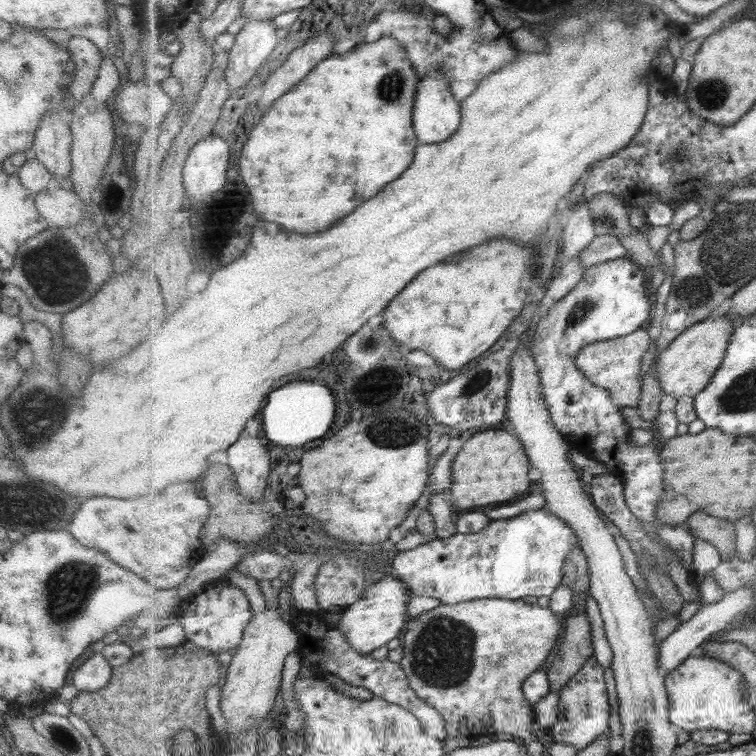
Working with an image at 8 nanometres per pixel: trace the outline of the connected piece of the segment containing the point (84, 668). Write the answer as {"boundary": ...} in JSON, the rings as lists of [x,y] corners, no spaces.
{"boundary":[[[101,652],[93,655],[83,662],[71,676],[71,684],[83,693],[90,693],[103,688],[111,678],[111,668]]]}

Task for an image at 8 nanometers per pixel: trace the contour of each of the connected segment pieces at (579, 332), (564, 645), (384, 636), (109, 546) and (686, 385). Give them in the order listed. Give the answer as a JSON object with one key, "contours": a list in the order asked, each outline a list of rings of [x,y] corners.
{"contours":[[[[627,257],[617,258],[588,268],[583,280],[555,305],[545,318],[538,322],[531,342],[531,349],[539,369],[544,398],[552,414],[551,418],[554,419],[554,423],[562,431],[567,442],[572,445],[573,449],[582,450],[586,455],[600,460],[608,466],[609,472],[622,478],[625,488],[625,503],[629,509],[635,514],[635,517],[652,525],[659,538],[672,546],[678,558],[681,558],[680,564],[688,571],[693,568],[693,562],[695,562],[693,561],[695,558],[694,536],[689,532],[686,524],[661,526],[660,520],[657,520],[657,516],[655,516],[658,514],[659,503],[665,496],[667,485],[664,479],[666,470],[661,458],[662,442],[658,440],[646,445],[633,443],[632,430],[625,422],[622,408],[616,404],[607,389],[591,382],[591,379],[587,378],[587,375],[576,363],[579,351],[588,344],[626,337],[647,325],[654,310],[654,301],[649,301],[649,295],[645,294],[645,283],[648,281],[648,276],[649,274],[642,267]]],[[[573,609],[568,615],[564,616],[564,624],[565,632],[557,650],[558,653],[551,663],[543,668],[550,677],[551,692],[560,692],[594,654],[594,627],[591,626],[590,616],[587,613],[585,614],[585,609]]],[[[392,573],[377,583],[369,585],[364,591],[362,599],[343,611],[343,618],[332,627],[342,631],[351,646],[359,652],[369,654],[381,646],[387,647],[389,642],[396,640],[397,636],[401,635],[405,624],[408,623],[407,611],[411,597],[406,584]]],[[[185,482],[171,484],[171,488],[159,496],[139,496],[133,500],[87,498],[73,514],[67,530],[81,545],[101,550],[115,565],[143,578],[144,583],[157,582],[160,590],[177,588],[187,580],[206,552],[203,528],[212,507],[201,498],[201,492],[193,482]]],[[[711,314],[709,318],[691,326],[679,338],[676,338],[673,344],[660,356],[658,363],[657,378],[663,387],[664,396],[671,395],[679,400],[682,396],[696,397],[702,390],[705,390],[711,384],[715,373],[722,367],[735,331],[736,327],[733,324],[733,317],[727,314],[720,316]]]]}

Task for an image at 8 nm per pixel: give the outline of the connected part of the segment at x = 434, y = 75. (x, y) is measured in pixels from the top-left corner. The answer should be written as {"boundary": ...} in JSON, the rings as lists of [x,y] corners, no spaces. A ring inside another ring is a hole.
{"boundary":[[[442,67],[434,68],[432,72],[419,83],[416,107],[414,108],[414,127],[419,142],[425,144],[439,144],[445,142],[458,132],[462,125],[462,105],[451,92],[451,83]]]}

